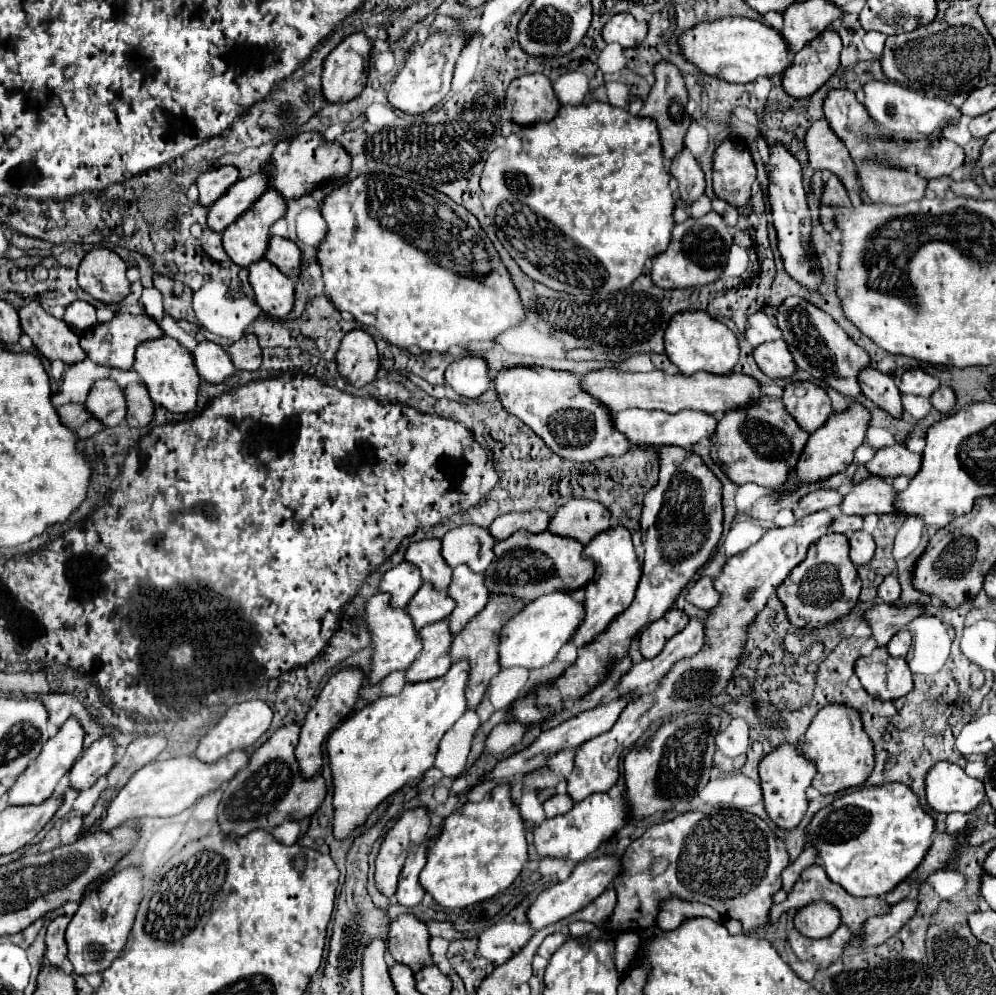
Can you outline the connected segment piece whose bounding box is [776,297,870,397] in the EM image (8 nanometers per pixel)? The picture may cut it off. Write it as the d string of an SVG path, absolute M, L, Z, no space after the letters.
M788 297L776 311L778 327L790 347L790 353L794 355L794 361L800 369L808 371L812 377L824 381L838 393L846 397L858 397L862 395L858 375L870 365L870 355L858 347L844 331L842 327L832 321L828 313L814 307L812 303L800 299L800 297Z

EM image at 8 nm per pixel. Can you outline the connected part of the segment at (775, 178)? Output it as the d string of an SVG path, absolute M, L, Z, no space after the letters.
M780 143L770 147L768 151L770 151L770 161L766 163L768 177L770 177L768 191L770 191L774 227L778 233L778 249L780 249L784 267L794 281L808 287L810 291L820 291L824 277L820 269L816 267L816 251L812 249L812 217L808 211L806 191L802 185L802 167L796 161L796 157L788 149L784 149Z

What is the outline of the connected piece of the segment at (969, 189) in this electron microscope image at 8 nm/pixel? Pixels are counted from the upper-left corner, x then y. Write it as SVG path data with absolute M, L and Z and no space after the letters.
M958 181L958 183L952 183L950 191L954 195L960 195L960 197L972 197L972 199L980 199L980 187L974 183L974 181Z

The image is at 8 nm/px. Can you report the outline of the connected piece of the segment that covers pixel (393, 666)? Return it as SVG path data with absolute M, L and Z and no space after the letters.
M376 593L366 601L364 607L364 623L370 633L370 647L372 647L372 669L368 675L370 685L376 685L386 675L394 671L406 671L410 663L418 657L422 645L418 641L418 631L414 629L414 623L410 621L406 609L390 609L390 597L386 593Z

